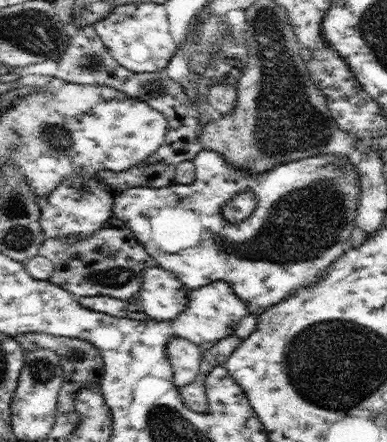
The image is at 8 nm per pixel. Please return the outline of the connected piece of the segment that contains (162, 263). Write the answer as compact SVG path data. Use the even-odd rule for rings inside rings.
M204 149L204 150L203 150L203 151L202 151L202 152L201 152L201 153L200 153L200 154L199 154L199 155L198 155L198 156L197 156L197 157L196 157L196 158L195 158L195 159L194 159L194 160L193 160L193 161L192 161L192 164L193 164L193 165L194 165L194 168L195 168L195 169L196 169L196 177L195 177L195 180L194 180L194 182L193 182L193 184L174 184L174 183L172 183L172 184L171 184L171 185L170 185L170 186L167 186L167 187L162 187L162 188L157 188L157 189L155 189L155 188L152 188L152 187L147 187L147 188L132 188L132 187L130 187L130 188L127 188L127 190L123 190L123 192L121 192L121 194L119 194L119 195L116 195L116 196L115 196L115 197L114 197L114 198L113 198L113 201L112 201L112 204L111 204L111 207L112 207L112 216L113 216L113 217L115 217L115 218L118 218L118 219L119 219L119 220L120 220L120 221L123 221L123 222L124 222L124 224L125 224L125 225L127 225L127 226L128 226L128 227L129 227L129 230L131 230L131 232L132 232L132 234L134 234L134 235L135 235L135 238L136 238L136 239L137 239L137 242L138 242L138 243L139 243L139 244L140 244L140 245L141 245L141 246L142 246L142 247L143 247L143 248L144 248L144 249L145 249L145 250L146 250L146 252L147 252L147 254L149 254L149 256L151 256L151 257L153 257L153 259L155 259L155 261L156 261L156 262L157 262L157 265L159 265L159 267L160 267L160 268L163 268L163 269L165 269L165 270L168 270L168 271L171 271L171 272L172 272L172 273L175 273L175 274L176 274L176 277L177 277L177 278L178 278L178 279L179 279L179 280L180 280L180 281L181 281L181 282L182 282L182 283L183 283L183 284L184 284L184 286L185 286L185 287L186 287L186 288L187 288L187 289L198 289L198 288L201 288L201 286L205 286L205 285L206 285L206 284L209 284L209 283L210 283L210 282L213 282L213 281L218 281L218 280L224 280L224 281L227 281L227 282L228 282L228 283L230 283L230 285L231 285L231 288L232 288L232 289L233 289L233 292L234 292L234 293L235 293L235 294L236 294L236 295L237 295L237 296L238 296L238 297L239 297L239 298L240 298L240 299L241 299L241 300L243 300L243 301L245 301L245 302L246 302L246 303L247 303L247 306L248 306L248 309L249 309L249 310L250 310L250 312L249 312L249 313L253 313L253 314L256 314L256 315L258 315L258 314L261 314L261 313L262 313L262 312L263 312L263 311L264 311L264 310L265 310L265 309L266 309L266 308L267 308L267 307L268 307L268 306L273 306L273 305L274 305L274 304L277 304L277 303L278 303L278 302L282 302L282 300L283 300L283 299L284 299L284 298L287 298L287 296L289 296L289 295L290 295L290 294L294 294L294 292L295 292L295 291L296 291L296 290L297 290L297 289L302 289L302 288L303 288L303 287L306 287L306 286L311 286L311 285L314 285L314 284L315 284L315 283L316 283L316 282L317 282L317 281L320 281L320 280L321 280L321 279L322 279L322 276L323 276L323 275L324 275L324 274L325 274L325 273L326 273L326 270L327 270L327 269L330 269L330 268L331 268L331 265L333 265L333 264L334 264L334 263L335 263L335 262L337 262L337 261L338 261L338 260L339 260L339 259L340 259L340 258L341 258L341 257L342 257L342 256L343 256L343 254L345 254L345 251L343 251L343 242L345 242L345 240L347 240L347 238L349 238L349 237L351 237L351 231L352 231L352 230L353 230L353 229L354 229L354 228L355 228L355 227L356 227L356 225L355 225L355 222L354 222L354 220L355 220L355 217L356 217L356 216L357 216L357 205L358 205L358 201L359 201L359 200L360 200L360 198L361 198L361 181L360 181L360 176L358 176L358 172L356 172L356 168L357 168L357 167L356 167L356 166L354 166L354 165L352 165L352 164L351 164L351 162L349 162L349 163L347 163L347 161L343 161L343 158L347 158L347 160L349 160L349 158L348 158L348 157L339 157L339 156L337 156L337 155L319 155L319 156L313 156L313 157L310 157L310 158L303 158L303 159L302 159L302 160L301 160L301 161L292 161L292 162L289 162L289 163L287 163L287 164L283 164L283 166L277 166L277 168L275 168L275 169L271 169L271 170L270 170L270 171L267 171L267 172L266 172L266 173L263 173L263 174L261 174L261 173L259 173L259 174L256 174L256 175L254 175L254 174L253 174L253 173L250 173L250 172L249 172L249 171L248 171L248 170L247 170L247 169L239 169L239 168L237 168L237 166L231 166L231 164L229 164L229 162L227 162L227 160L225 160L225 158L223 158L223 156L221 156L221 154L217 154L217 153L215 153L215 152L214 152L214 151L211 151L211 150L206 150L206 149ZM245 192L251 192L251 194L255 194L255 198L257 198L257 201L258 201L258 205L257 205L257 208L255 208L255 210L254 210L254 212L253 212L253 213L252 213L252 216L251 216L251 217L249 217L249 218L246 218L246 219L245 219L245 220L244 220L244 221L243 221L243 222L227 222L227 221L226 221L226 218L223 218L223 215L224 215L224 214L222 214L222 208L223 208L223 207L224 207L224 206L225 206L225 205L226 205L226 204L227 204L227 202L229 202L229 201L231 201L231 200L233 200L233 198L235 198L235 197L236 197L236 196L237 196L237 194L243 194L243 193L245 193Z

